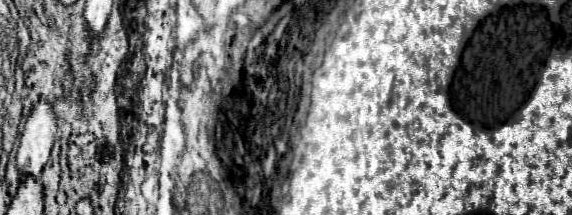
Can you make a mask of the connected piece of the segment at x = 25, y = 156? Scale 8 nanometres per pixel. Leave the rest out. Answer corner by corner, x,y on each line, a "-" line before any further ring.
36,102
22,132
20,148
16,154
16,168
20,178
32,176
34,180
40,180
40,174
50,158
54,132
56,124
52,106
48,102

